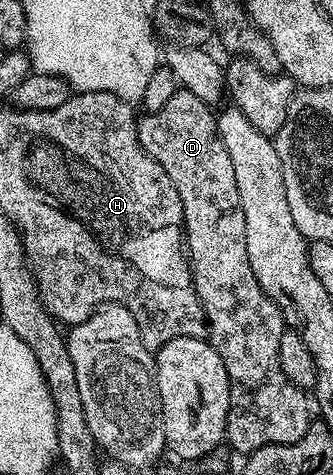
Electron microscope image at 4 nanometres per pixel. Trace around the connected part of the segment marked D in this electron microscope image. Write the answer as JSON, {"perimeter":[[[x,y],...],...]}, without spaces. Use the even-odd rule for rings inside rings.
{"perimeter":[[[181,88],[175,89],[175,91],[175,94],[159,110],[154,110],[151,114],[141,115],[138,118],[138,139],[144,148],[144,152],[148,152],[148,156],[152,156],[156,160],[156,164],[160,164],[160,168],[164,168],[164,172],[168,172],[168,180],[172,180],[172,184],[176,184],[176,192],[180,192],[184,223],[184,246],[190,259],[190,274],[194,277],[194,287],[198,293],[202,311],[206,314],[208,341],[211,346],[216,348],[220,360],[224,360],[224,372],[228,372],[228,380],[230,381],[230,407],[226,417],[225,441],[228,446],[230,442],[231,448],[239,450],[242,456],[248,456],[253,450],[259,450],[268,444],[292,444],[296,440],[300,440],[300,436],[304,436],[304,432],[308,432],[312,421],[312,415],[310,415],[310,410],[312,414],[312,402],[307,391],[301,390],[296,384],[292,384],[288,376],[284,374],[284,368],[281,367],[280,336],[288,327],[282,318],[280,308],[266,295],[264,288],[260,288],[256,276],[252,276],[252,264],[248,264],[244,208],[240,204],[240,191],[236,189],[236,172],[232,172],[232,160],[228,157],[228,148],[224,148],[224,144],[218,135],[218,119],[215,111],[210,111],[213,110],[211,103],[200,100],[200,96],[192,96],[192,92]]]}

